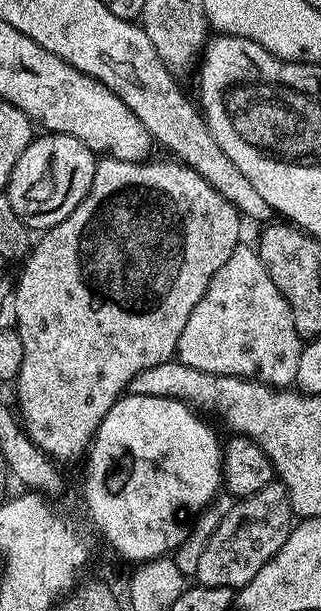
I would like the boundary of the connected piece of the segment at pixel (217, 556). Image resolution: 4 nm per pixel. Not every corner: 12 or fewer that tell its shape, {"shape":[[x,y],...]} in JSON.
{"shape":[[275,479],[233,502],[200,554],[197,584],[242,588],[284,547]]}

